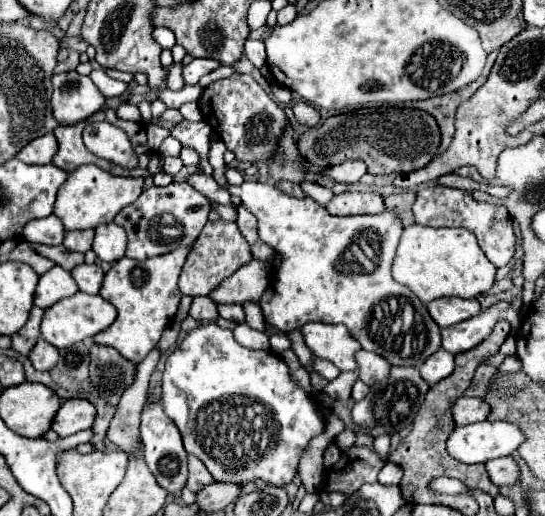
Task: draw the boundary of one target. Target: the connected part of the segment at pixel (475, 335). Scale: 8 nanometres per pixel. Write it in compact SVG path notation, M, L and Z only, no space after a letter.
M496 301L488 309L482 309L478 317L442 329L442 347L454 355L464 353L480 345L498 321L508 321L514 331L519 324L519 310L510 301Z

